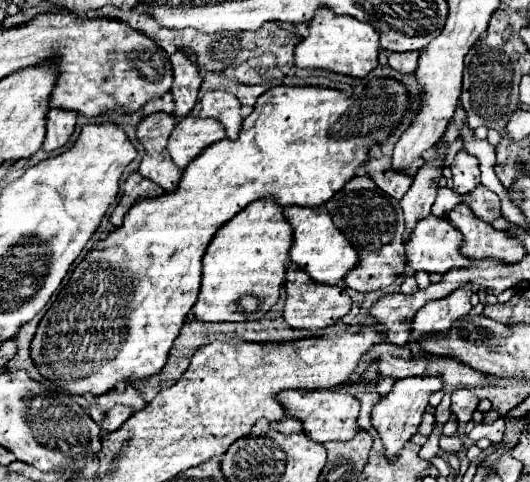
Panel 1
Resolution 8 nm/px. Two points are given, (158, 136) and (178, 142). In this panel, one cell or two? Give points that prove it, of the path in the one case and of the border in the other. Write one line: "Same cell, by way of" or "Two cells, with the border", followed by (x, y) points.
Two cells, with the border (178, 118), (177, 124), (168, 138), (167, 151), (172, 157), (174, 164), (183, 171)

